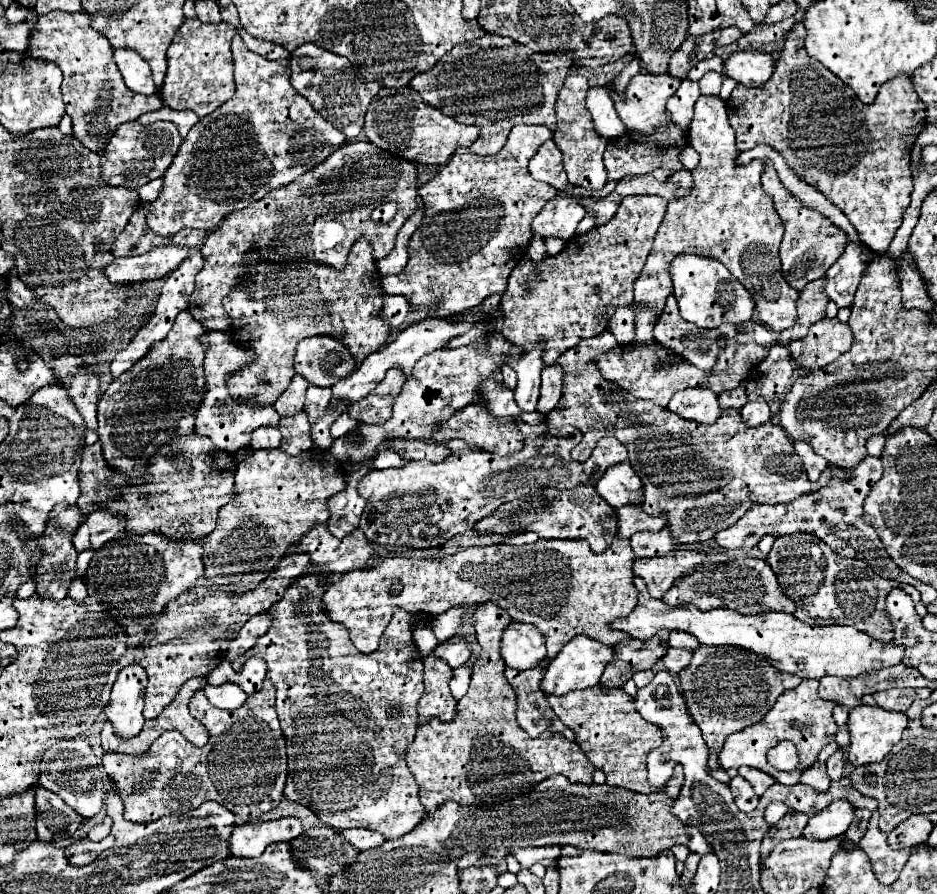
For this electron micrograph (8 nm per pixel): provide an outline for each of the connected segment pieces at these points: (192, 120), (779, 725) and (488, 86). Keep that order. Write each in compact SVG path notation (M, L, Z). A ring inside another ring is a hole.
M161 107L159 111L149 111L149 113L143 113L139 119L137 119L137 123L141 123L141 125L147 125L149 123L149 119L167 119L167 121L171 121L171 123L175 123L177 127L179 127L179 133L185 137L187 135L187 131L199 121L199 117L193 113L193 111L175 111L175 109L171 109L171 107Z
M803 679L801 685L797 685L795 689L783 693L775 707L755 725L737 731L733 735L727 737L721 753L719 753L719 763L723 769L739 769L741 765L747 767L755 767L761 769L765 773L769 773L775 781L779 783L799 783L799 773L807 767L811 767L811 763L815 763L817 753L831 741L835 741L835 733L837 733L837 723L833 721L833 709L835 709L835 701L825 701L817 695L817 681L811 679ZM779 741L793 741L801 753L801 765L797 767L797 771L791 773L783 773L783 771L775 771L767 759L765 753L769 747L773 747Z
M483 35L479 41L479 47L473 53L461 53L459 47L443 55L439 63L435 63L433 69L427 73L419 73L411 79L411 87L423 97L427 105L439 107L445 115L453 117L459 123L465 125L477 125L481 129L477 141L469 147L475 155L495 155L501 151L501 147L507 141L509 129L519 123L535 123L535 125L547 125L551 131L555 131L555 101L557 93L563 87L563 81L567 77L569 67L573 65L571 55L557 55L557 53L533 53L527 47L515 43L513 39L503 39L497 35Z

